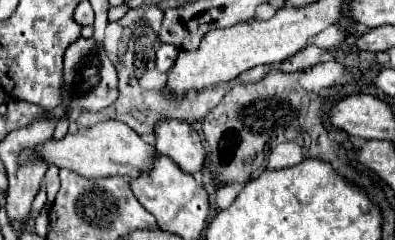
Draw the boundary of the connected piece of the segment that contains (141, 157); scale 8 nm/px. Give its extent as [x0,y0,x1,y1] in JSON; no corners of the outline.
[37,121,157,179]

